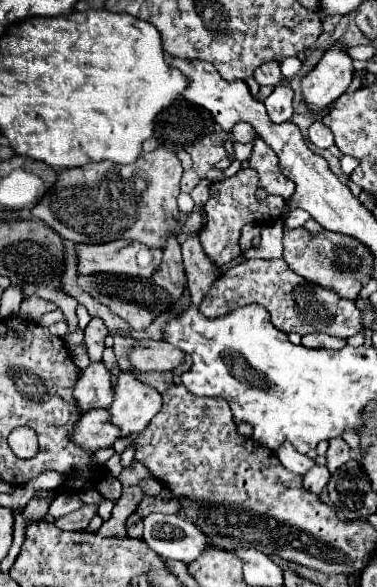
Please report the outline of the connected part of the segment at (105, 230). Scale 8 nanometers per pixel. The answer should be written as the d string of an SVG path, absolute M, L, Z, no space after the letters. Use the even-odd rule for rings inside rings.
M163 145L151 153L141 153L133 165L99 161L99 163L87 163L85 167L79 167L79 169L63 169L63 171L57 171L57 181L31 209L31 215L41 219L51 229L55 229L63 239L73 243L103 243L103 241L113 241L115 237L127 237L147 247L163 247L167 241L167 235L173 231L179 231L179 227L187 219L177 209L181 173L183 173L183 167L177 155Z

